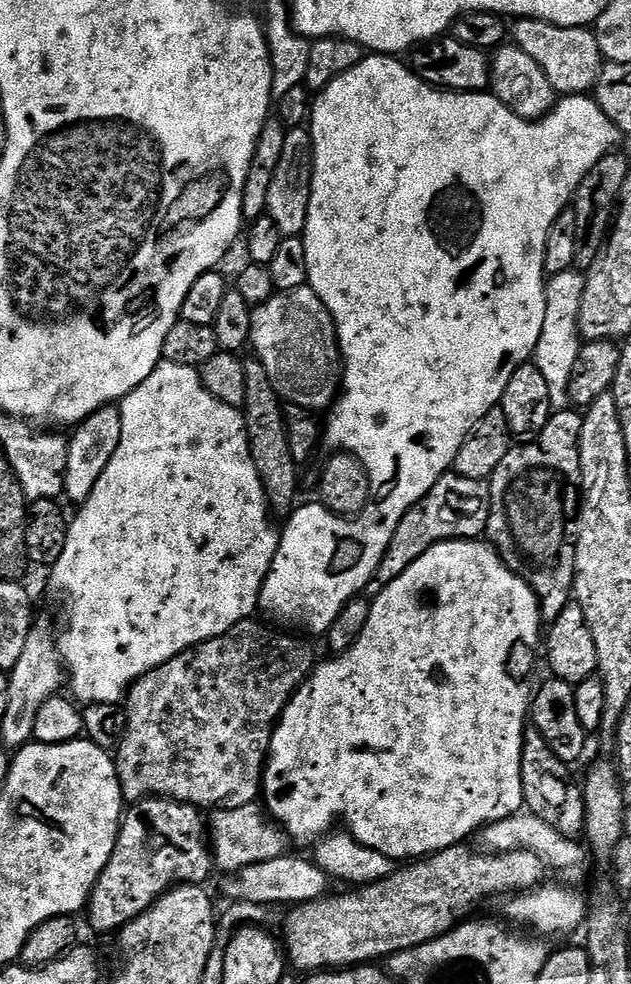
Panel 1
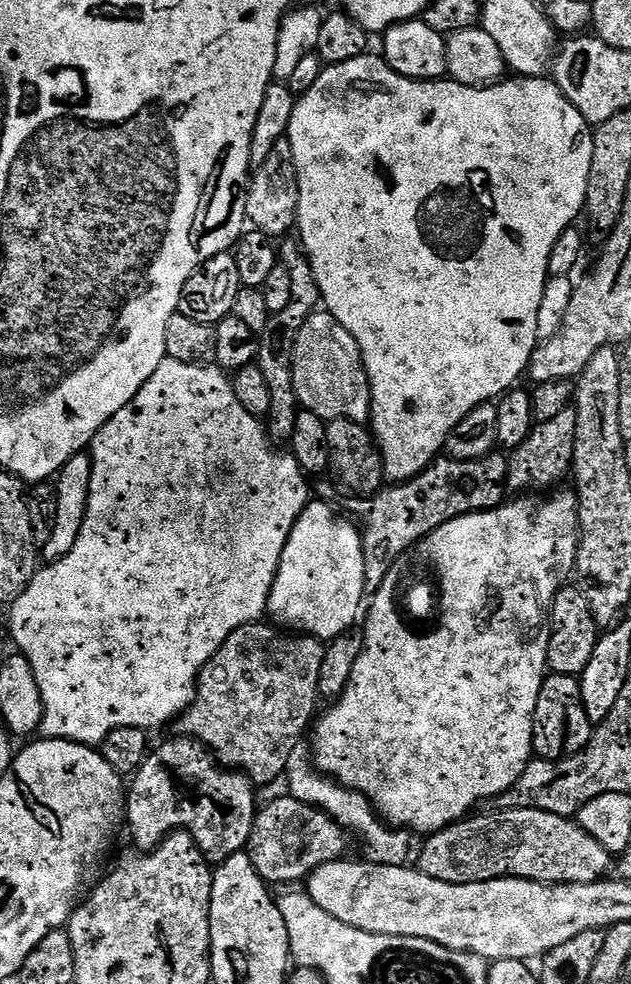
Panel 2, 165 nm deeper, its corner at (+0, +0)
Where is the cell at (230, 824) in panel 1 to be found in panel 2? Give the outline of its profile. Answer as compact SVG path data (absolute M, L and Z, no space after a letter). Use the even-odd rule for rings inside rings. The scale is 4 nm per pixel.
M281 794L277 800L272 800L268 805L261 807L256 814L256 821L254 822L254 830L250 834L250 838L248 839L248 846L246 849L246 855L252 859L253 868L257 871L257 874L264 880L265 884L268 886L274 886L274 884L292 884L288 886L296 886L299 882L307 881L308 877L312 872L318 870L320 866L325 866L327 863L333 863L336 860L341 859L345 855L344 852L344 840L346 841L346 833L343 828L340 827L339 824L335 824L333 820L328 817L322 810L318 810L314 806L310 806L309 804L303 804L302 802L298 802L292 796L287 794Z

